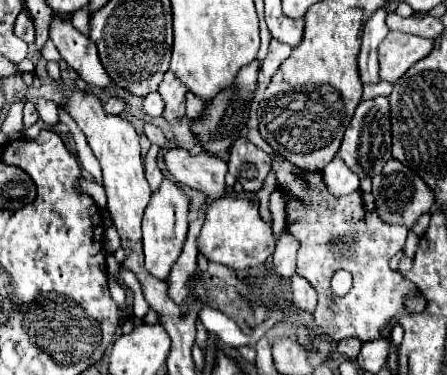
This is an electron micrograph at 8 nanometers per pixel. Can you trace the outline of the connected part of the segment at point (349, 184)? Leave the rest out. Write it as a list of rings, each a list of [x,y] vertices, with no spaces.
[[[335,157],[321,173],[325,177],[325,185],[329,185],[327,189],[333,191],[333,195],[347,195],[359,189],[359,177],[353,175],[351,169],[339,161],[339,157]]]

